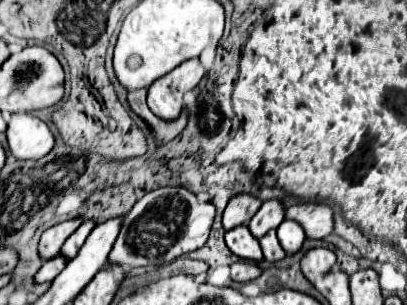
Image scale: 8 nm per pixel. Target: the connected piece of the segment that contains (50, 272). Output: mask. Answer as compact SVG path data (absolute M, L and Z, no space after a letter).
M56 255L54 259L50 261L44 261L42 269L36 273L36 283L46 283L46 281L52 281L64 267L66 267L66 257L64 255Z

